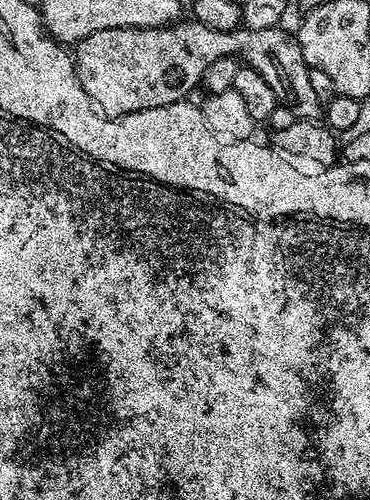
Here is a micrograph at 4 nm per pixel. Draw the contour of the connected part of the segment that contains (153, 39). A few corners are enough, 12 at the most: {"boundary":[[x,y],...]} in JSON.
{"boundary":[[286,27],[97,30],[73,52],[108,117],[186,101],[219,58],[253,62],[301,120],[321,105]]}

